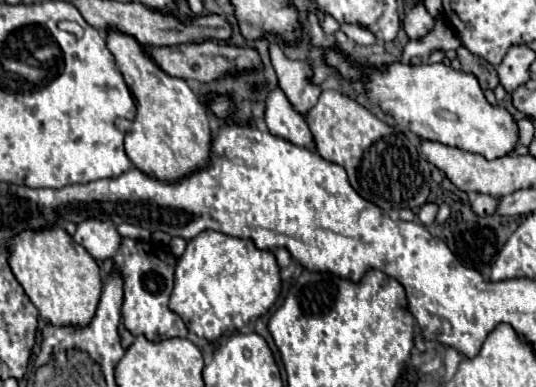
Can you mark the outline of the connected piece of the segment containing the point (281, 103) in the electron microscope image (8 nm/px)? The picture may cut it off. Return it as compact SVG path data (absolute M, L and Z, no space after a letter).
M273 88L267 94L267 110L265 110L265 122L269 126L269 132L285 138L297 146L313 146L313 136L309 132L309 126L305 122L305 116L299 114L285 92L281 88Z

